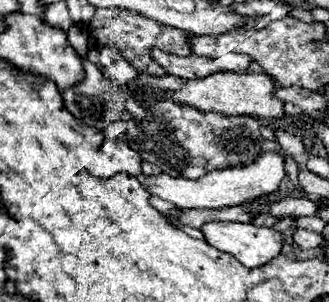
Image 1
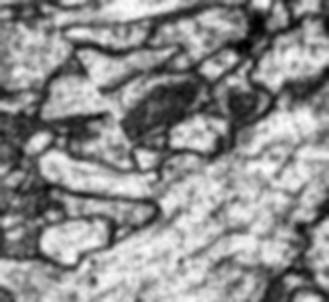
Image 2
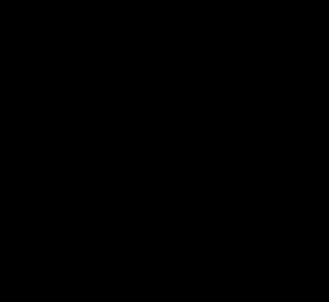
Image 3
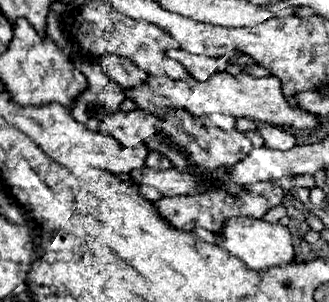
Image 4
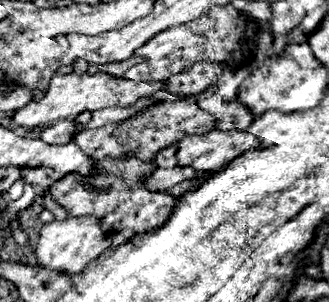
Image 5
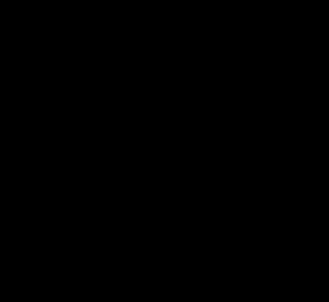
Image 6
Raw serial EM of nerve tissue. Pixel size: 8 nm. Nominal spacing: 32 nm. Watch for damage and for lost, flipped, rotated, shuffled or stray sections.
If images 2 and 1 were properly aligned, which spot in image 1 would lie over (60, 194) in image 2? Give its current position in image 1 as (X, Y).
(260, 200)

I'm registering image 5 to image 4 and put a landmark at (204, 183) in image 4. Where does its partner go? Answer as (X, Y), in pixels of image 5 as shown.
(128, 181)

